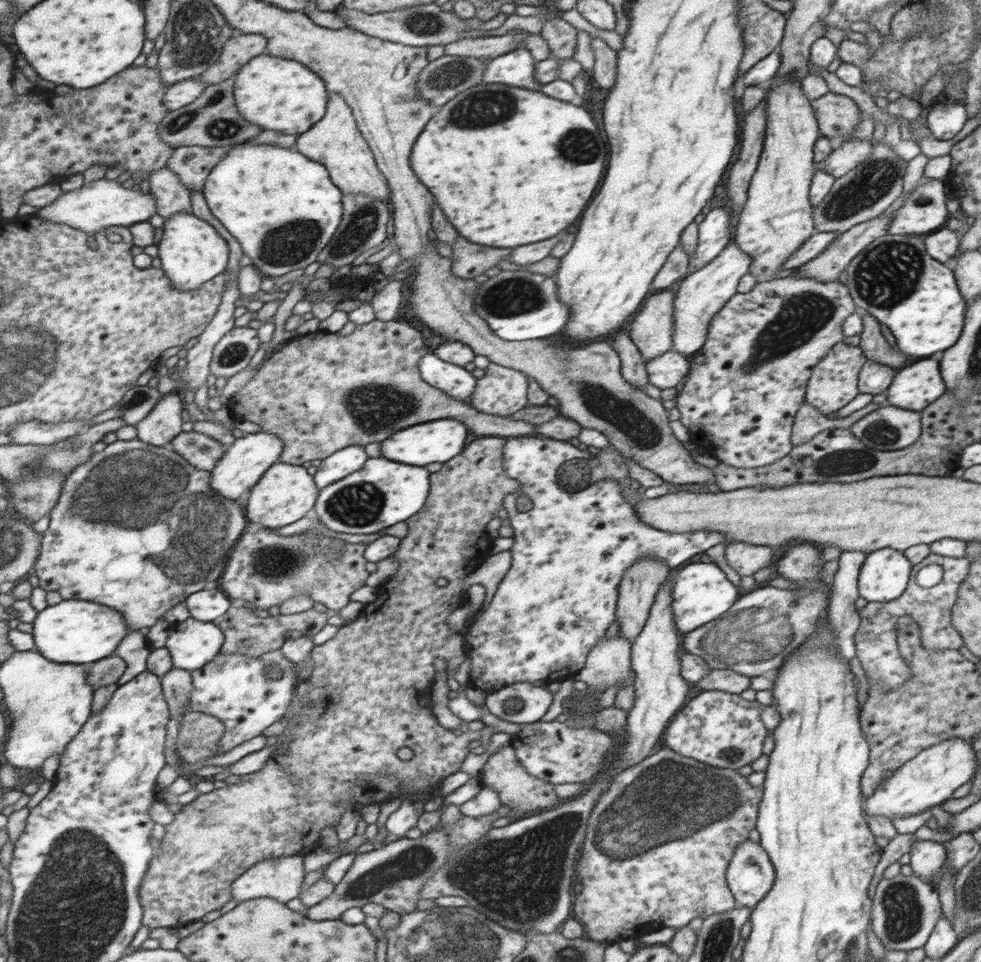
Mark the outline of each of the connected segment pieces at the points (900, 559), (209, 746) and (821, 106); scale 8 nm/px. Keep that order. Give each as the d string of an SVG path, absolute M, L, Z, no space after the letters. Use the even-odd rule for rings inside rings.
M885 548L867 553L857 578L859 598L867 603L889 603L905 592L912 572L903 552Z
M187 710L181 723L182 727L180 728L176 748L183 763L199 763L221 750L220 740L224 738L226 726L220 718L204 712Z
M827 92L810 105L819 122L820 134L825 138L845 138L861 120L853 100L837 93Z

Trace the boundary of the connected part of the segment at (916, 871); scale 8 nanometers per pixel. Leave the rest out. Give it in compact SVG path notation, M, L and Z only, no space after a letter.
M917 840L911 846L909 866L912 874L927 882L938 873L946 860L946 850L942 843Z

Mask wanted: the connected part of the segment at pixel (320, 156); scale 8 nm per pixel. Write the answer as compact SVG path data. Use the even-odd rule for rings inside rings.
M331 94L328 112L324 119L299 135L296 145L299 152L304 153L311 160L325 164L329 172L333 172L333 180L344 194L364 194L369 198L383 201L389 201L391 198L384 174L376 167L375 157L368 143L361 136L360 129L356 127L352 110L340 94Z

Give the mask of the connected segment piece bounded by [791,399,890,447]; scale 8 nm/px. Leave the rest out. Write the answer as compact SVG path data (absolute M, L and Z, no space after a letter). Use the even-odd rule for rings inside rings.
M885 399L881 403L869 402L866 406L850 413L843 418L827 419L814 406L802 402L795 422L792 424L791 443L792 446L805 444L809 439L813 439L821 431L829 429L847 429L852 423L863 417L865 414L881 407L889 406L889 402Z

